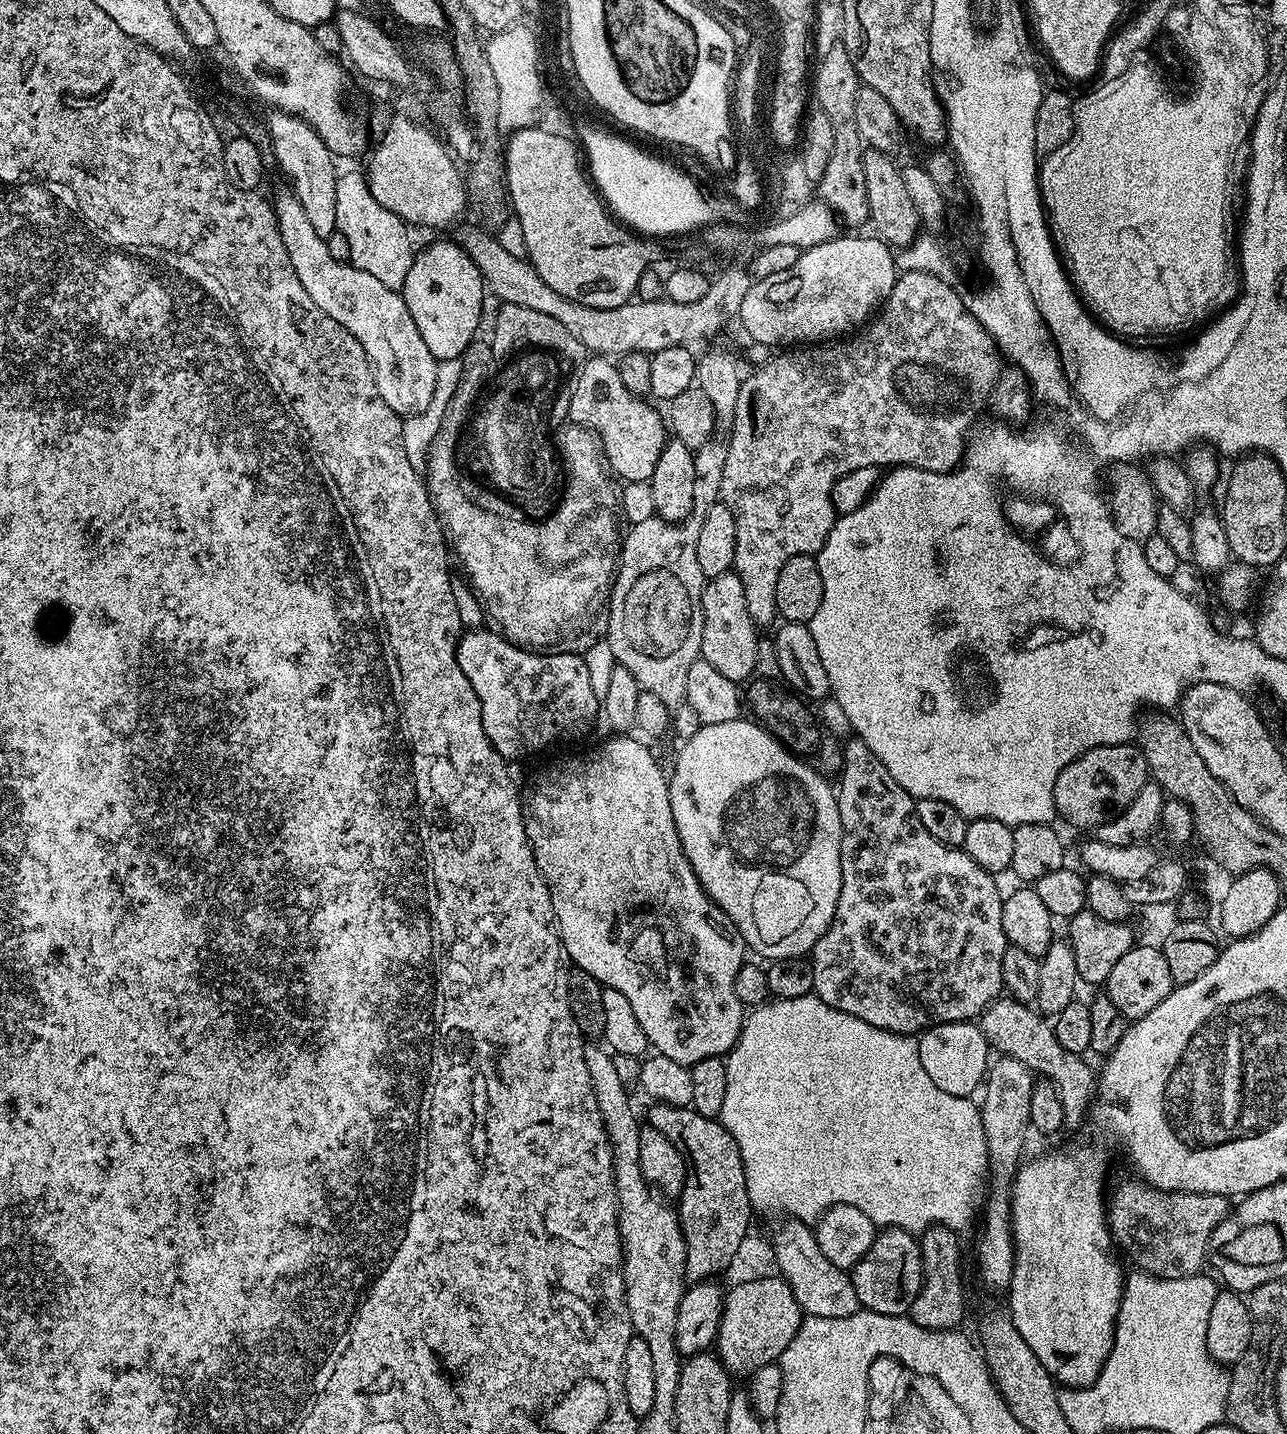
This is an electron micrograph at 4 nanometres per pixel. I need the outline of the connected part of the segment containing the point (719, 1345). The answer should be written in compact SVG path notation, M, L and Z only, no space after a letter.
M779 1274L731 1285L724 1293L724 1309L714 1345L715 1355L732 1374L751 1374L763 1364L775 1364L798 1334L804 1317L794 1298L794 1290L790 1290Z

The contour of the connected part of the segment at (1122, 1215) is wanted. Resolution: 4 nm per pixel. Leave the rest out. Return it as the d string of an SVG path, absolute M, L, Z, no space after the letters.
M1139 1178L1124 1180L1116 1189L1111 1189L1106 1200L1108 1228L1112 1231L1115 1247L1136 1263L1135 1267L1149 1276L1158 1278L1186 1278L1195 1276L1205 1267L1208 1243L1214 1230L1224 1221L1230 1211L1226 1196L1199 1196L1193 1192L1164 1192L1152 1188Z

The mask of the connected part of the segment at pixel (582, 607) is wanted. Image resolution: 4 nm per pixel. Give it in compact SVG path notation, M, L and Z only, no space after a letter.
M483 338L473 340L472 347L465 351L468 353L468 360L472 360L472 364L468 364L468 384L458 386L444 412L442 426L438 426L438 434L434 434L426 473L428 497L433 510L440 517L445 533L456 542L454 550L455 553L457 550L464 566L463 573L472 585L473 592L479 597L487 617L494 624L502 622L506 626L506 632L516 640L558 642L572 638L574 634L584 630L602 602L610 602L622 542L620 533L618 534L621 515L618 488L617 485L612 485L613 477L606 467L600 435L590 428L571 422L564 424L566 434L561 443L570 474L568 500L564 500L564 508L560 508L556 516L548 512L548 520L541 520L534 512L508 512L508 508L504 508L504 504L496 504L492 496L484 496L484 492L476 492L476 488L468 488L468 484L460 484L460 480L456 480L456 472L452 472L452 443L456 441L462 411L468 408L469 402L476 402L480 396L476 391L476 376L480 376L480 356L488 356L491 351L491 343Z

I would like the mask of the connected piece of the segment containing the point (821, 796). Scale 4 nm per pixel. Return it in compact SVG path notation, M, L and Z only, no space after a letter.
M741 718L739 720L731 720L730 722L718 722L717 724L706 724L700 727L698 734L694 734L694 738L683 741L680 753L676 756L676 765L673 766L672 772L670 768L670 779L668 781L668 793L670 794L670 810L674 814L674 826L678 830L678 838L682 842L682 850L686 854L686 858L690 862L690 866L694 870L694 874L698 878L698 882L704 887L705 892L708 893L718 907L722 909L726 915L734 922L734 926L740 932L745 945L749 949L752 948L760 956L765 956L765 961L771 962L774 960L781 960L782 958L794 958L795 956L807 957L811 953L812 947L818 942L818 938L822 938L822 934L830 926L830 922L834 918L834 910L838 906L838 898L840 897L840 887L842 886L842 862L840 861L840 843L842 842L842 822L838 814L838 806L836 805L836 792L827 784L825 777L817 772L810 764L792 755L775 736L771 736L765 728L761 728L759 724L753 722L751 719Z

